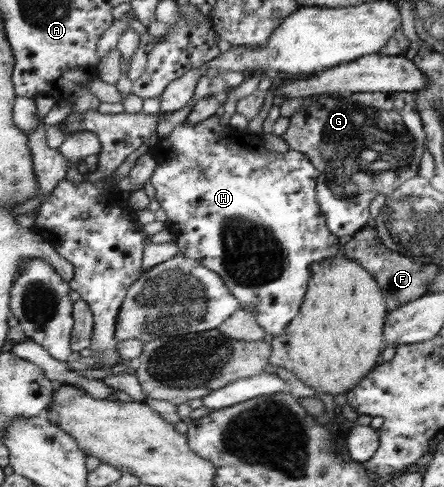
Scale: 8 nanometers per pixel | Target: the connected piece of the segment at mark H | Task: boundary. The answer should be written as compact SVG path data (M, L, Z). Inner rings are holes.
M217 115L196 125L190 125L186 121L174 128L168 137L156 139L154 148L150 150L156 162L150 180L152 186L156 189L155 198L162 206L161 208L164 212L166 212L166 218L168 218L166 228L175 235L174 239L179 248L179 254L196 259L203 263L204 266L216 271L216 274L224 278L227 286L231 289L231 293L239 299L241 308L256 317L258 324L264 328L266 334L278 337L299 313L311 277L310 266L312 266L312 263L320 263L325 258L336 256L338 254L339 242L343 242L343 239L332 234L326 226L324 214L320 211L316 196L316 183L319 172L307 155L296 150L288 150L286 153L268 152L268 150L250 150L250 148L244 148L242 136L250 136L250 133L236 132L236 128L222 124L218 120Z

